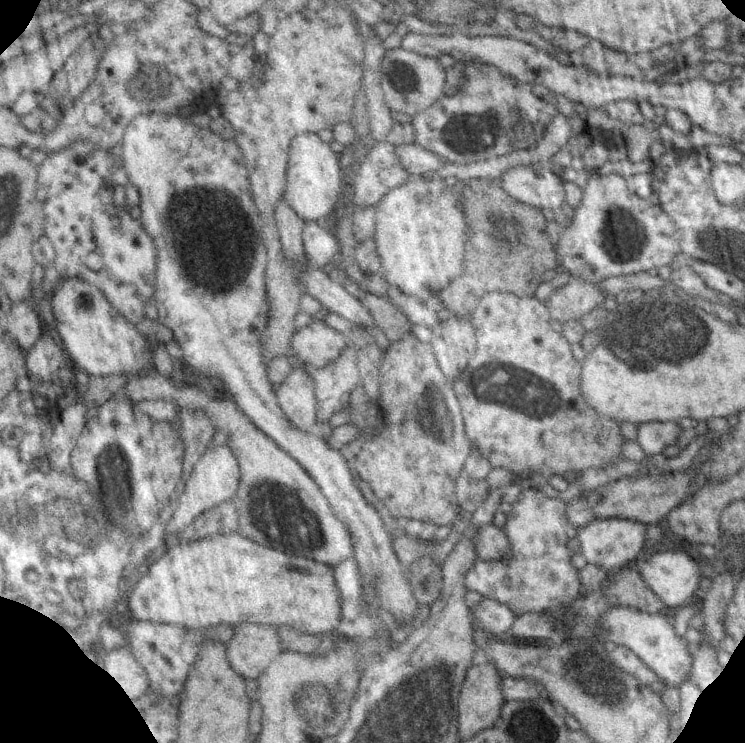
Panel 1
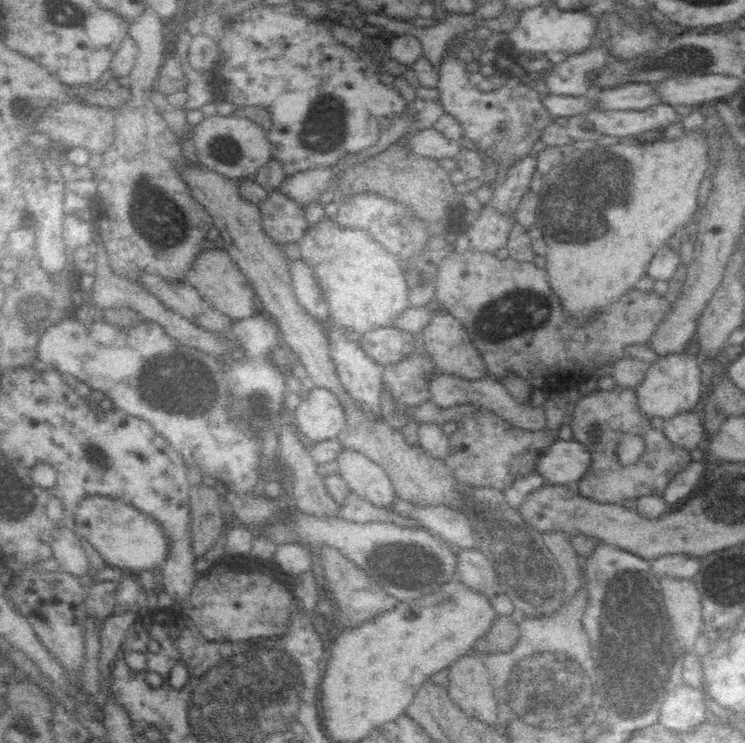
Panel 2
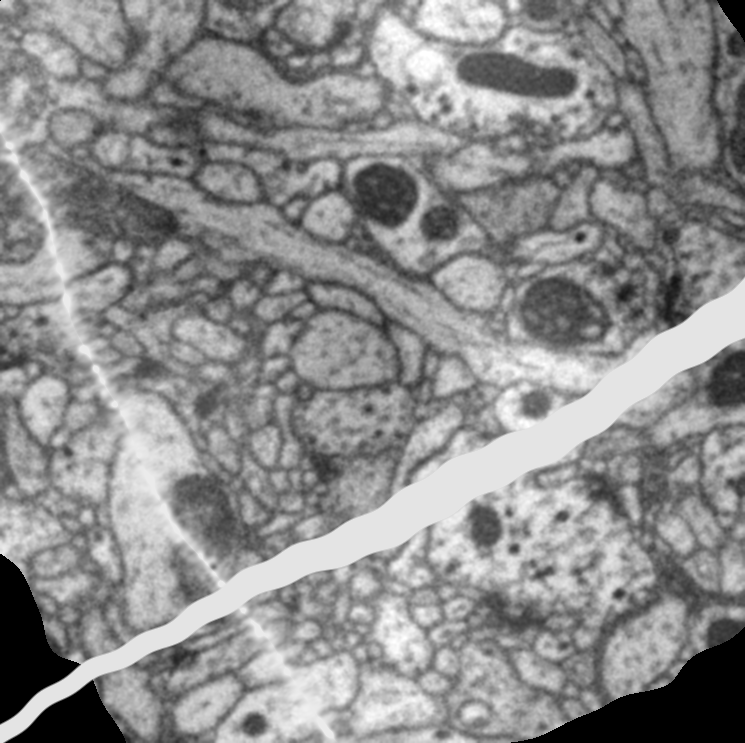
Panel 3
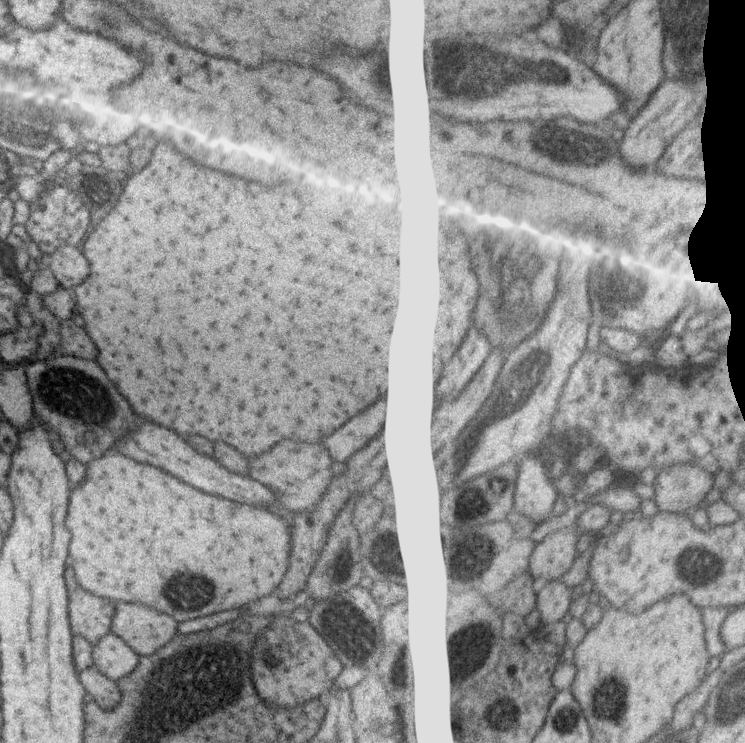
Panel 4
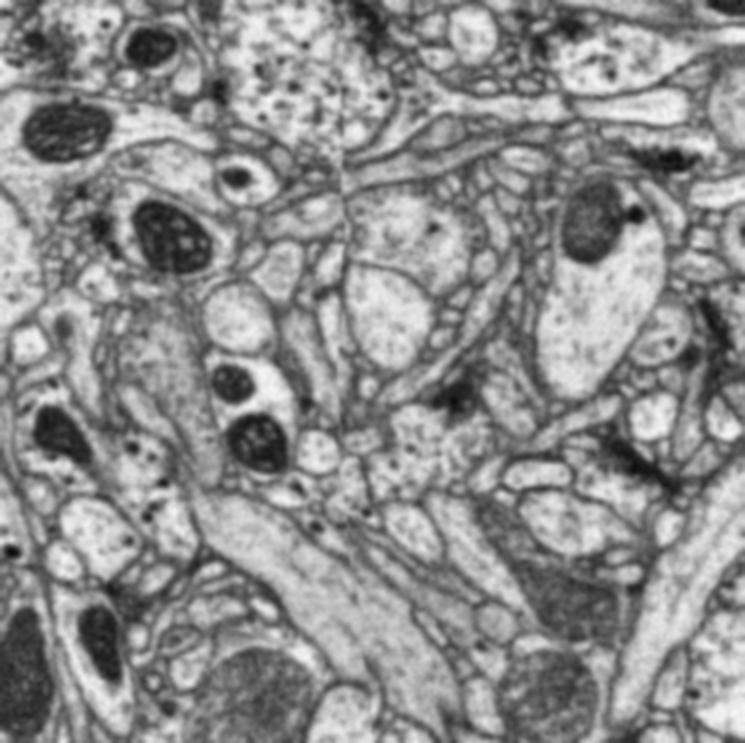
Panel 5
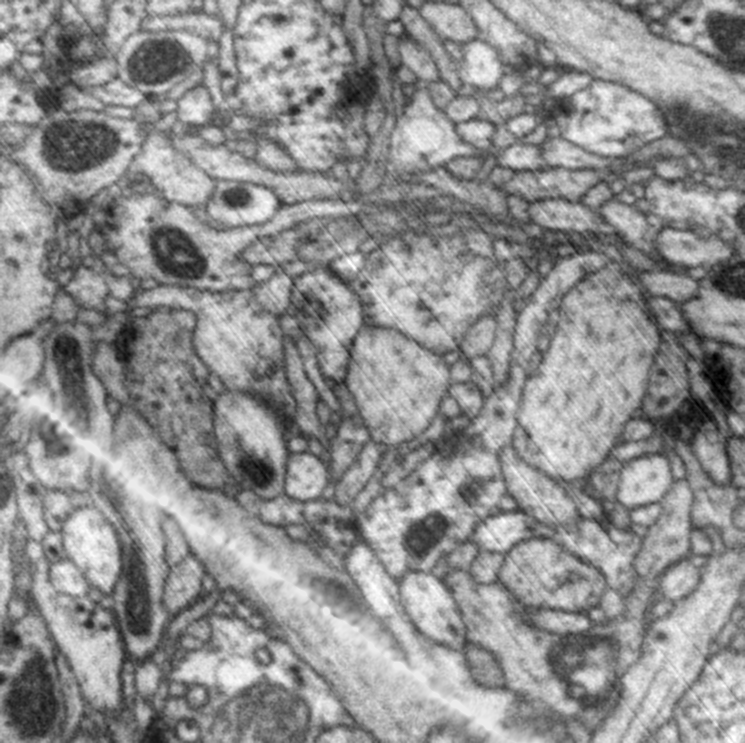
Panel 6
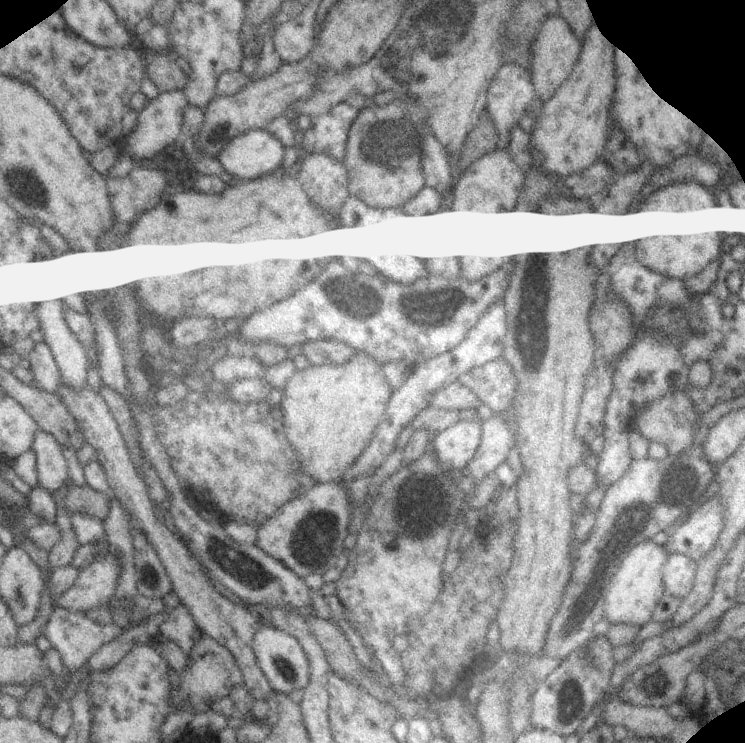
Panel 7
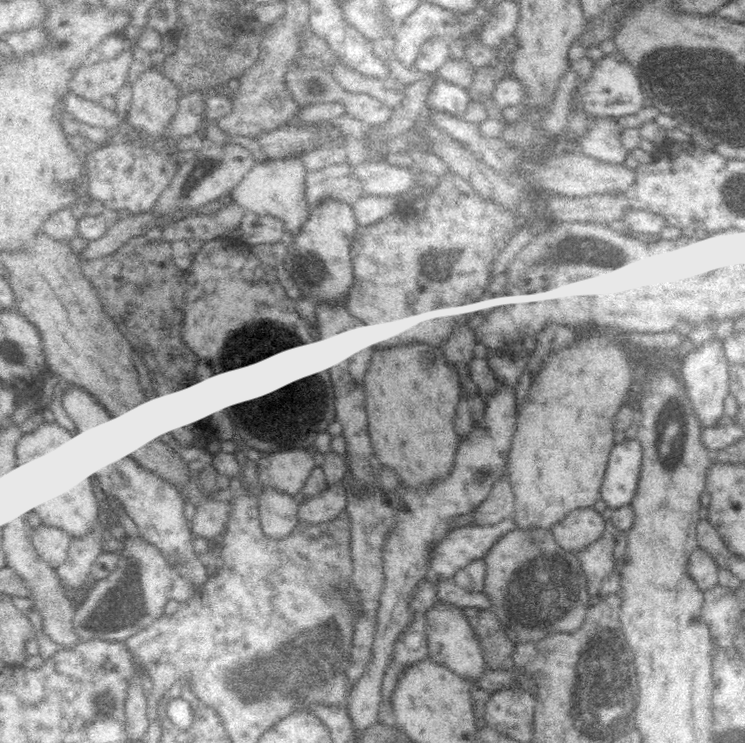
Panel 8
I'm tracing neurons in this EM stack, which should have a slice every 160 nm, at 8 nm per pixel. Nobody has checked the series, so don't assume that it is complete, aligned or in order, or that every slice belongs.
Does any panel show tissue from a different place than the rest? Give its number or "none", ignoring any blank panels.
4

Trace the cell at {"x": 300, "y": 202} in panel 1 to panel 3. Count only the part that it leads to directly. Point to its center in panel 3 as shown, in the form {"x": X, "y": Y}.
{"x": 471, "y": 281}

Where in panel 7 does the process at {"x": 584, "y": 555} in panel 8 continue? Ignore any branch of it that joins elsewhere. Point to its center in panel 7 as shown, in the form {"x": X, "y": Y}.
{"x": 328, "y": 132}

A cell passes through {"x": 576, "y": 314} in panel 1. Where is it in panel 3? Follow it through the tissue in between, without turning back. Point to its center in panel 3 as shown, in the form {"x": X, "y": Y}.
{"x": 263, "y": 444}

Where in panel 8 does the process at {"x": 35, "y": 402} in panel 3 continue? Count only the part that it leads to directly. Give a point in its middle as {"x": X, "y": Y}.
{"x": 621, "y": 479}

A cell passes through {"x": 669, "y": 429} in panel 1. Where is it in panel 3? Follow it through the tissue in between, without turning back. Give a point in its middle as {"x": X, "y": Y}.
{"x": 101, "y": 550}

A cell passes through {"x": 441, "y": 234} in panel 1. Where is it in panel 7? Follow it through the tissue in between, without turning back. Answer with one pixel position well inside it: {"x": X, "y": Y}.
{"x": 330, "y": 414}

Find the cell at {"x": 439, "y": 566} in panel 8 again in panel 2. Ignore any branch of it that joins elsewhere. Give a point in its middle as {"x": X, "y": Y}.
{"x": 564, "y": 463}

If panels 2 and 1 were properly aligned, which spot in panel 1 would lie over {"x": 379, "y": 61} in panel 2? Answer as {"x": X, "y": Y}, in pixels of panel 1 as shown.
{"x": 569, "y": 105}

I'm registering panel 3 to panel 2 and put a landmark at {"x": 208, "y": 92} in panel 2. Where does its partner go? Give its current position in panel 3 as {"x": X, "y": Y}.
{"x": 598, "y": 482}

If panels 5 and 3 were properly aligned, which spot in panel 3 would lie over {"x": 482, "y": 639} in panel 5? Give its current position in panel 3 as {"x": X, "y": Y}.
{"x": 80, "y": 109}

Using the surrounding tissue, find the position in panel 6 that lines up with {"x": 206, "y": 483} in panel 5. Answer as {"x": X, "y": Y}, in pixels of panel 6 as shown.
{"x": 201, "y": 500}

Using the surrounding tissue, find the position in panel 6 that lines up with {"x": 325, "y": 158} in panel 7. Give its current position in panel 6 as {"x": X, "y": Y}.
{"x": 579, "y": 540}

